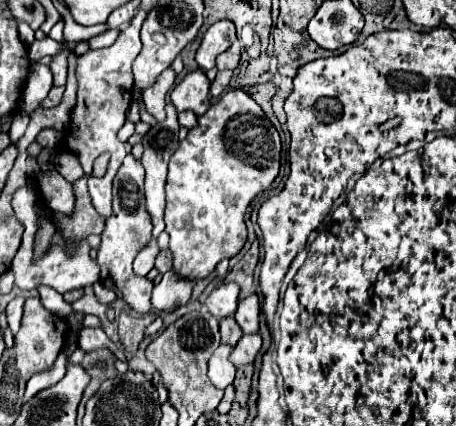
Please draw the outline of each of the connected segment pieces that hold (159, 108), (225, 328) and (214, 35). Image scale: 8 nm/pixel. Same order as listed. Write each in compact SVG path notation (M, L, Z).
M166 68L154 86L144 90L144 102L148 112L156 118L156 120L164 120L164 106L166 106L166 94L170 92L170 88L174 86L176 80L176 72L172 68Z
M224 318L220 320L220 334L222 334L222 342L228 346L236 346L236 342L242 336L240 326L234 322L234 318Z
M220 20L216 24L212 24L204 38L202 44L196 52L196 62L202 70L210 70L216 66L216 56L226 52L236 40L236 30L234 30L234 22L230 20Z

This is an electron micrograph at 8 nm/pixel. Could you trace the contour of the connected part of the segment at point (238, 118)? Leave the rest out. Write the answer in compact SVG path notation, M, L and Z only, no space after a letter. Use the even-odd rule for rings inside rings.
M228 90L226 94L222 94L222 98L212 104L208 108L206 114L202 114L198 118L198 126L194 126L188 136L180 142L180 148L172 154L170 158L170 166L168 166L168 182L166 182L166 232L170 234L170 252L172 252L172 258L174 258L174 272L180 276L180 278L186 278L186 280L196 280L196 278L206 278L220 260L224 258L232 258L236 256L244 242L246 242L246 224L244 224L244 212L250 204L250 200L264 192L272 182L274 178L278 176L278 170L280 170L280 134L278 130L272 126L272 122L264 116L262 108L244 92L244 90Z

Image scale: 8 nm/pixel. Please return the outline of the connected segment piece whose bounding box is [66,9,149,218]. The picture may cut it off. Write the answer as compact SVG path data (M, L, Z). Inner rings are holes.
M140 9L138 14L132 18L132 22L120 30L118 40L102 50L88 50L84 56L78 56L78 102L72 110L72 130L70 136L66 138L66 148L70 148L74 154L78 154L80 164L84 172L88 174L88 188L92 196L92 204L100 216L108 218L110 214L110 204L112 204L112 180L116 176L116 170L120 168L120 162L126 156L124 144L118 140L116 132L124 124L126 110L132 100L132 62L140 52L140 26L144 22L149 10ZM82 102L86 106L86 112L82 112ZM108 152L110 162L108 170L102 178L92 176L92 166L94 160Z

